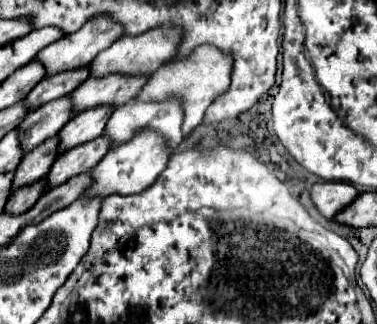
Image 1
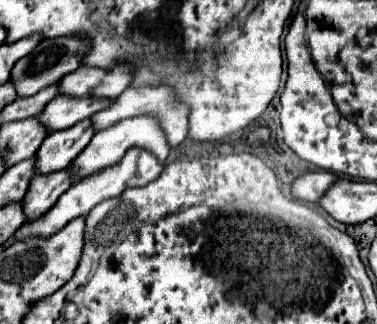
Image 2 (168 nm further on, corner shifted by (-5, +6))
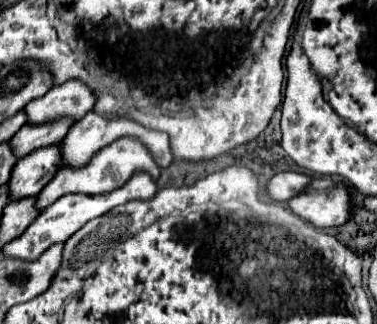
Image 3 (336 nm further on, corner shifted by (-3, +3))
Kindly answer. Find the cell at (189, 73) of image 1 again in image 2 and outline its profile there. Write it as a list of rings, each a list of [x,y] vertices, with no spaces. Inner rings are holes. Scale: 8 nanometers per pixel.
[[[163,84],[163,86],[157,86],[157,88],[149,88],[149,86],[143,86],[143,88],[127,88],[117,100],[113,100],[113,104],[109,108],[103,108],[101,112],[95,112],[91,116],[91,124],[95,128],[95,132],[101,132],[113,124],[117,124],[119,120],[125,120],[125,118],[133,118],[133,116],[153,116],[159,120],[163,132],[165,132],[165,138],[169,140],[169,146],[171,148],[177,148],[185,136],[187,136],[187,114],[189,114],[189,108],[185,104],[181,104],[177,98],[175,98],[175,92],[171,86]]]

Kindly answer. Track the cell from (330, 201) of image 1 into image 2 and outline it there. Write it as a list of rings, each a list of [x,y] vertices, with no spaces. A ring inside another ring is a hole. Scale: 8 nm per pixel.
[[[305,172],[291,182],[291,194],[301,202],[315,204],[335,180],[337,176],[331,172]]]

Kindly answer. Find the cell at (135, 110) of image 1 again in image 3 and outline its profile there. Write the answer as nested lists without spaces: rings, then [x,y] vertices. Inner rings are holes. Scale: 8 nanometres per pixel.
[[[121,137],[109,147],[103,147],[91,157],[91,163],[87,167],[63,167],[57,171],[57,175],[51,179],[51,183],[45,185],[45,189],[37,195],[37,209],[45,209],[51,203],[55,203],[59,197],[67,193],[87,193],[87,195],[97,195],[97,193],[107,193],[113,191],[115,187],[123,185],[135,171],[147,171],[153,179],[159,177],[161,167],[155,163],[153,155],[149,149],[133,137]]]

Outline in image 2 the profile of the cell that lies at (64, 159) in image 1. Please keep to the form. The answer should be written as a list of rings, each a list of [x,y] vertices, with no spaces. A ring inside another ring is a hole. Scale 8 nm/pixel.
[[[67,170],[53,172],[51,176],[33,176],[29,184],[29,192],[21,200],[21,208],[25,212],[25,220],[37,220],[47,210],[55,206],[59,196],[73,184]]]

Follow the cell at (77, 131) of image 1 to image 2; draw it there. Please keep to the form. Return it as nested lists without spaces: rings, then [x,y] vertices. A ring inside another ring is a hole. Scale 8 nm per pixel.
[[[83,120],[81,124],[75,124],[73,128],[51,132],[41,142],[41,148],[37,150],[37,172],[35,174],[53,174],[59,170],[65,170],[73,158],[87,146],[91,136],[95,134],[89,120]]]

